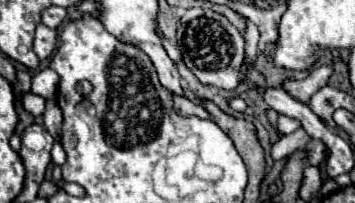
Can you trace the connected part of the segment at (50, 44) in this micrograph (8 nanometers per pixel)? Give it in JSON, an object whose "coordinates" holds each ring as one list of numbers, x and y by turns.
{"coordinates":[[38,25,36,27,36,39,34,39,34,51,38,55,40,61,48,59,52,55,56,47,56,31,54,29,48,29,46,25]]}

